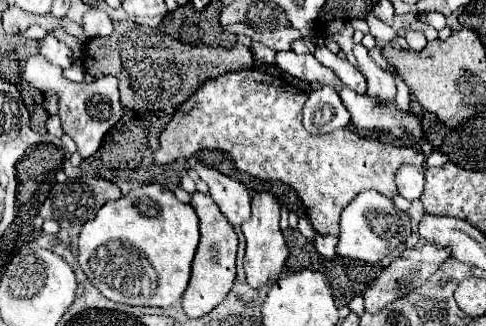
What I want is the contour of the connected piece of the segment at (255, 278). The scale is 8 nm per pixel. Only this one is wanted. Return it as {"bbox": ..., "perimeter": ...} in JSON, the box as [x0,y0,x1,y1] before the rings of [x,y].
{"bbox":[242,192,288,288],"perimeter":[[[260,192],[252,196],[252,216],[246,224],[242,224],[242,232],[246,238],[246,256],[244,256],[244,272],[246,282],[252,288],[262,288],[268,282],[276,282],[284,272],[284,264],[288,260],[288,246],[280,232],[280,206],[276,198],[268,192]]]}

